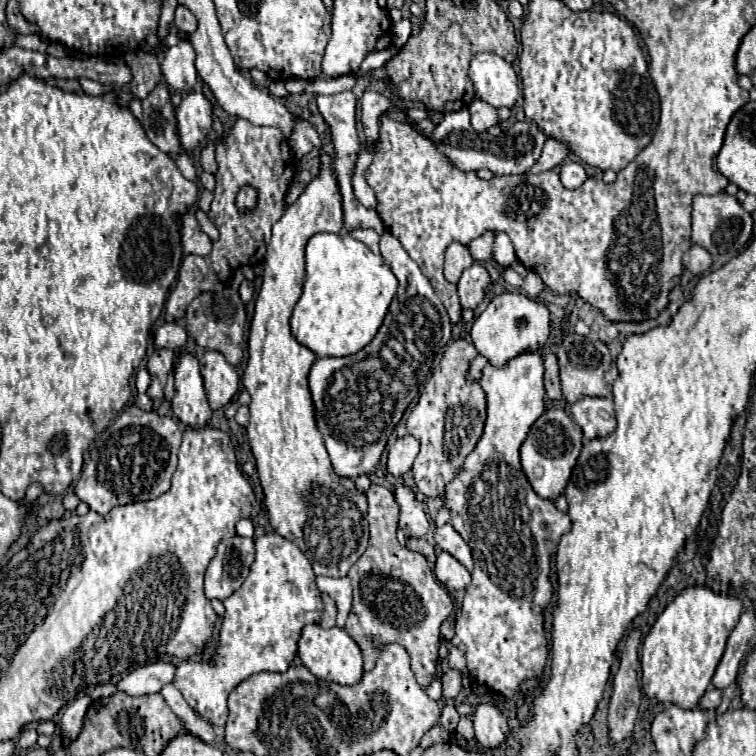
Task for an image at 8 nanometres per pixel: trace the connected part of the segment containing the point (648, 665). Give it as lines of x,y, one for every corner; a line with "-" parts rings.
686,588
658,616
656,624
642,642
642,690
656,704
678,704
684,710
698,706
714,670
724,654
726,640
734,630
742,602
726,594
714,594
708,588

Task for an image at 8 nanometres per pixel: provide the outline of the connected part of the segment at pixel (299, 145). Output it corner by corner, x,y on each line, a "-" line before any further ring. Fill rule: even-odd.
298,120
296,122
296,128
294,128
294,134
290,138
290,148
294,152
294,156
300,160
304,154
308,154
312,148
318,148
322,146
322,140
320,136
316,134
314,126
310,126
306,120

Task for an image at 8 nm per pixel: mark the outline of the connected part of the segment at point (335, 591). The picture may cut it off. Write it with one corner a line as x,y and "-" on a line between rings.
318,576
316,578
318,590
326,592
338,608
338,616
336,616
336,626
344,628
350,606
352,606
352,584
350,578
326,578
326,576

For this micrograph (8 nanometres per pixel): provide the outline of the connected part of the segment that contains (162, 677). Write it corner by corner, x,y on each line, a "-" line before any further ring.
152,662
146,666
140,666
132,670
128,676
124,676
118,682
118,690
130,694
130,696
144,696
160,692
162,686
170,684
174,678
176,666
170,662

